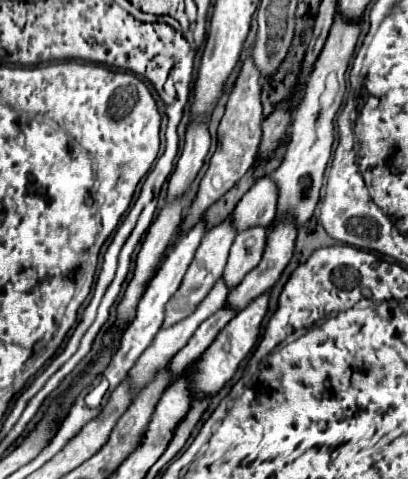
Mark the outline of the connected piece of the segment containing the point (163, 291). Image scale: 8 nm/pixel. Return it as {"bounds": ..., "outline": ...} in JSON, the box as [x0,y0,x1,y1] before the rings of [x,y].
{"bounds":[99,221,205,399],"outline":[[[199,221],[187,235],[181,237],[181,241],[175,245],[175,249],[169,251],[169,255],[165,257],[161,269],[159,269],[159,271],[155,273],[155,277],[151,279],[147,291],[143,293],[143,297],[141,297],[141,301],[139,301],[139,305],[137,305],[137,315],[135,315],[133,323],[131,323],[131,325],[125,329],[125,333],[123,333],[119,351],[113,355],[113,359],[111,359],[109,367],[103,371],[103,375],[99,375],[99,379],[107,379],[107,381],[109,381],[109,391],[107,391],[105,399],[107,399],[109,393],[127,377],[129,369],[135,365],[135,361],[139,359],[139,355],[149,347],[149,343],[153,341],[153,337],[155,337],[157,331],[161,329],[163,317],[165,317],[165,305],[167,305],[167,301],[173,297],[173,293],[177,291],[177,287],[181,285],[181,279],[183,279],[189,263],[193,261],[193,255],[195,255],[197,247],[199,247],[203,235],[205,235],[205,223]]]}

